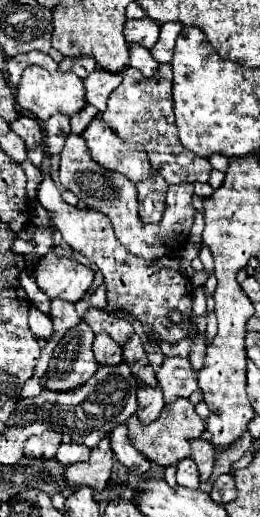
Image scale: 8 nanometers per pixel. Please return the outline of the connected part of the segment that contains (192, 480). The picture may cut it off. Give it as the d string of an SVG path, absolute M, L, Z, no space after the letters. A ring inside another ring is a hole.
M184 458L182 462L176 464L176 468L178 468L178 474L176 474L178 484L186 486L186 488L192 488L192 490L198 490L200 480L198 480L198 470L196 470L194 460L192 458Z

